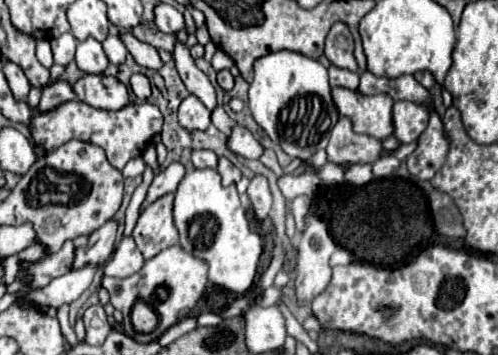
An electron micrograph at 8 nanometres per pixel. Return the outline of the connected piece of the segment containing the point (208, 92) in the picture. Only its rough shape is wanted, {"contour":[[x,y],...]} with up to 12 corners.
{"contour":[[175,43],[173,59],[185,87],[213,111],[215,89],[197,69],[189,47]]}

